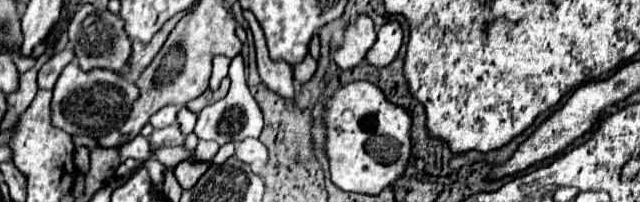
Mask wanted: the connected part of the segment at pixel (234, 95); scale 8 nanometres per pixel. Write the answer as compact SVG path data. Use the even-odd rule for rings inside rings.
M236 55L232 59L228 77L232 79L228 95L224 99L220 99L218 103L204 107L198 113L198 123L194 127L194 133L200 139L212 139L212 141L218 141L220 145L226 145L230 141L242 141L246 137L260 137L262 127L264 127L262 111L260 111L256 99L250 95L250 89L246 85L246 73L244 73L244 59L242 59L242 55Z

